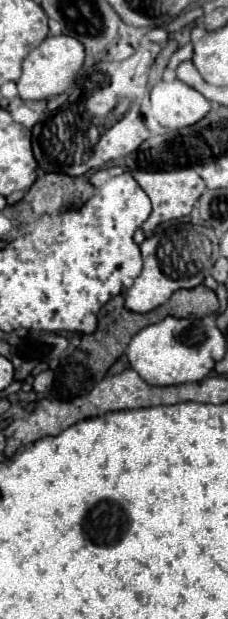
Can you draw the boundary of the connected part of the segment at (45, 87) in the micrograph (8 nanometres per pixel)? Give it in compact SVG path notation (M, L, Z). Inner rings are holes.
M49 35L37 49L33 49L25 61L23 61L23 75L17 81L17 89L19 89L19 97L23 101L33 101L33 99L51 99L61 95L75 79L77 71L81 69L85 59L83 53L83 45L67 35Z

